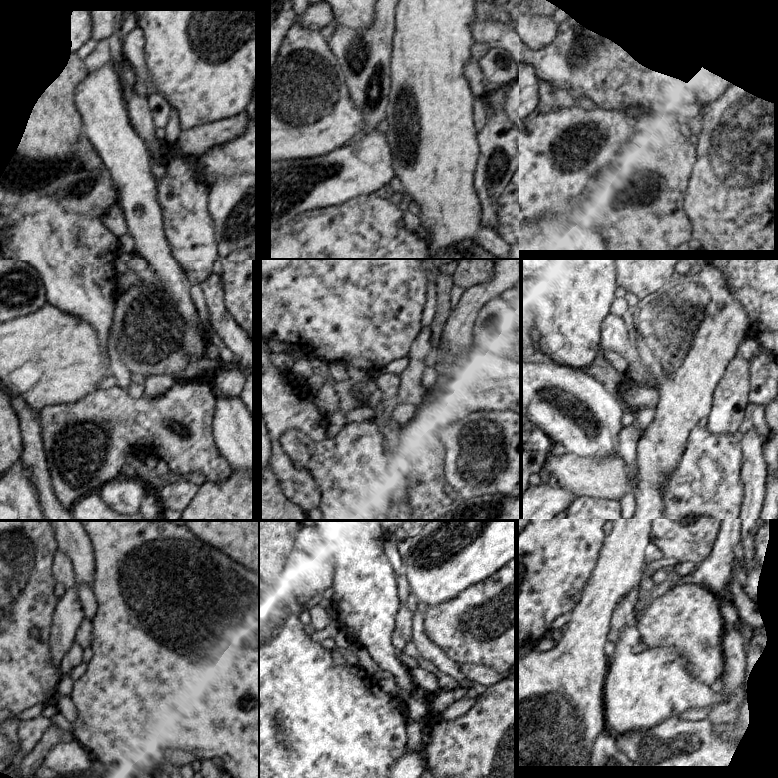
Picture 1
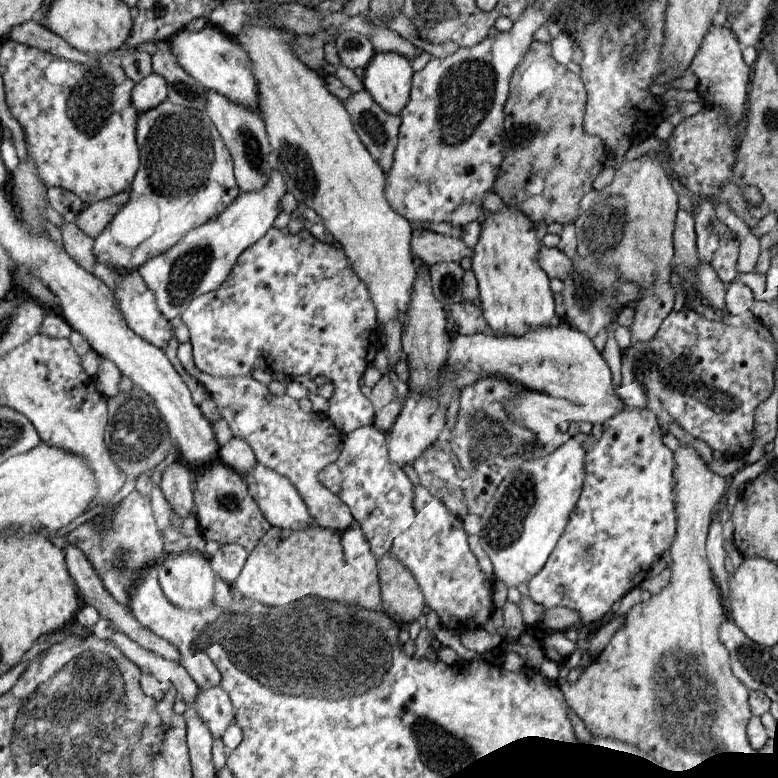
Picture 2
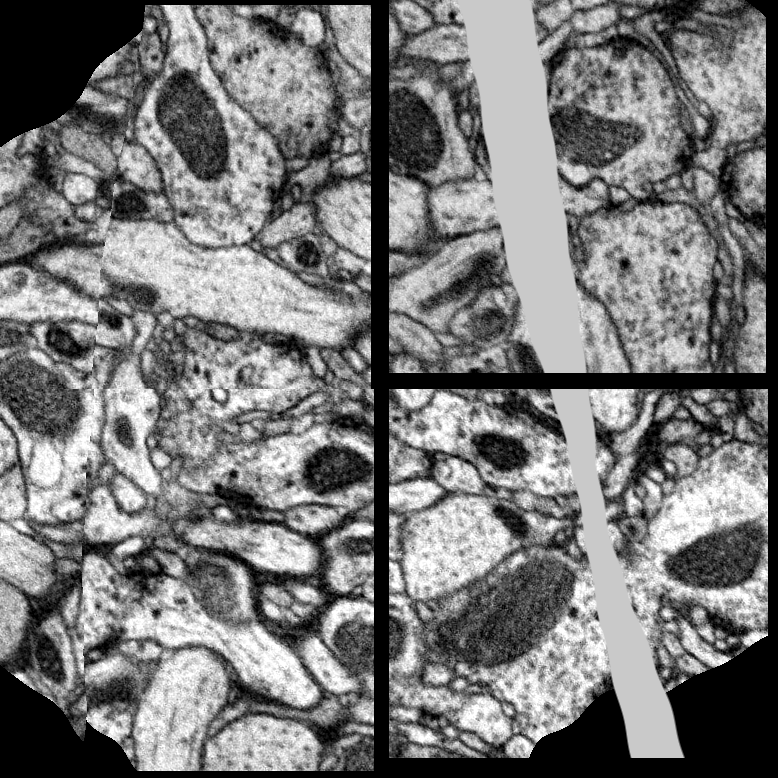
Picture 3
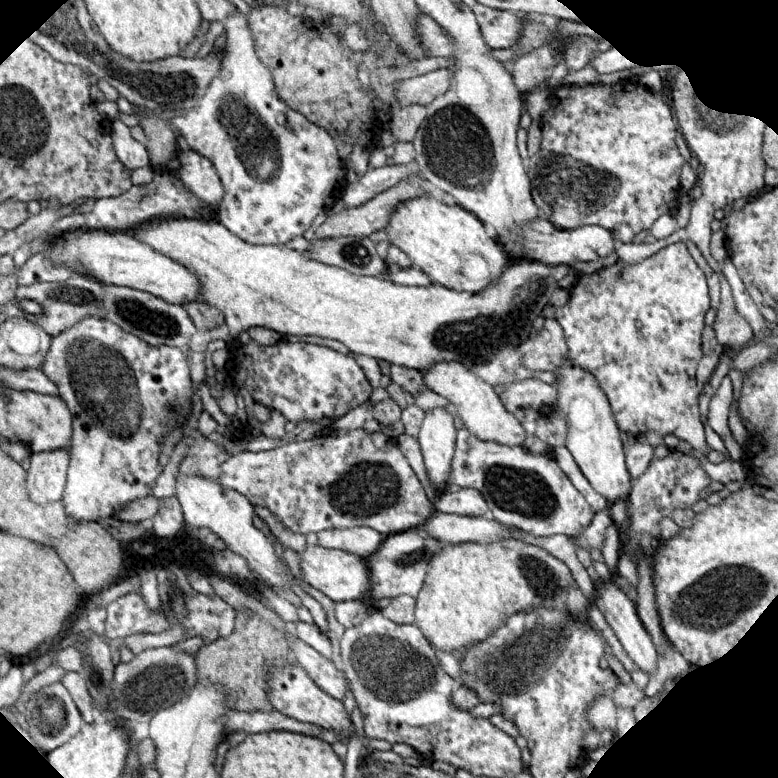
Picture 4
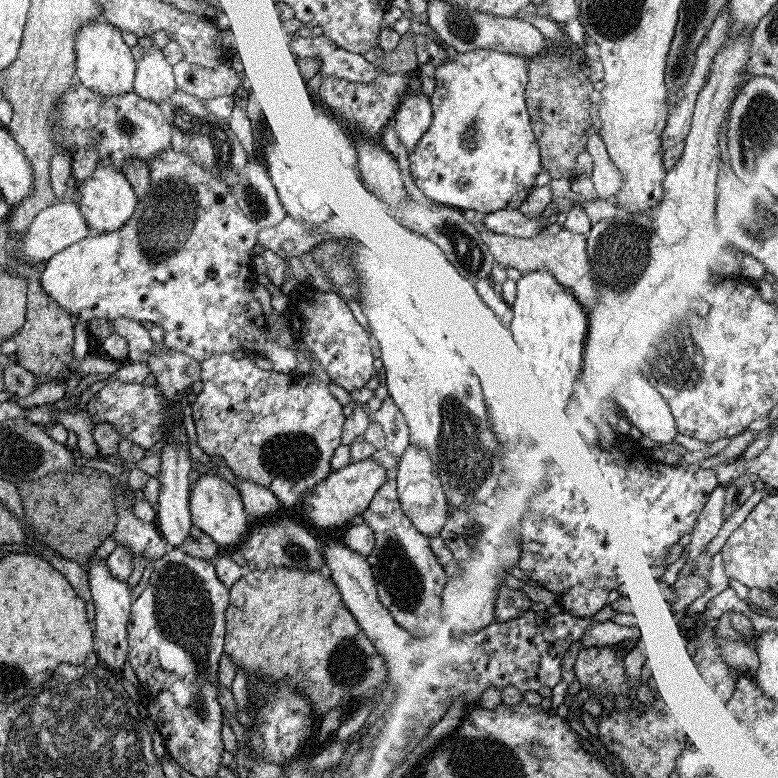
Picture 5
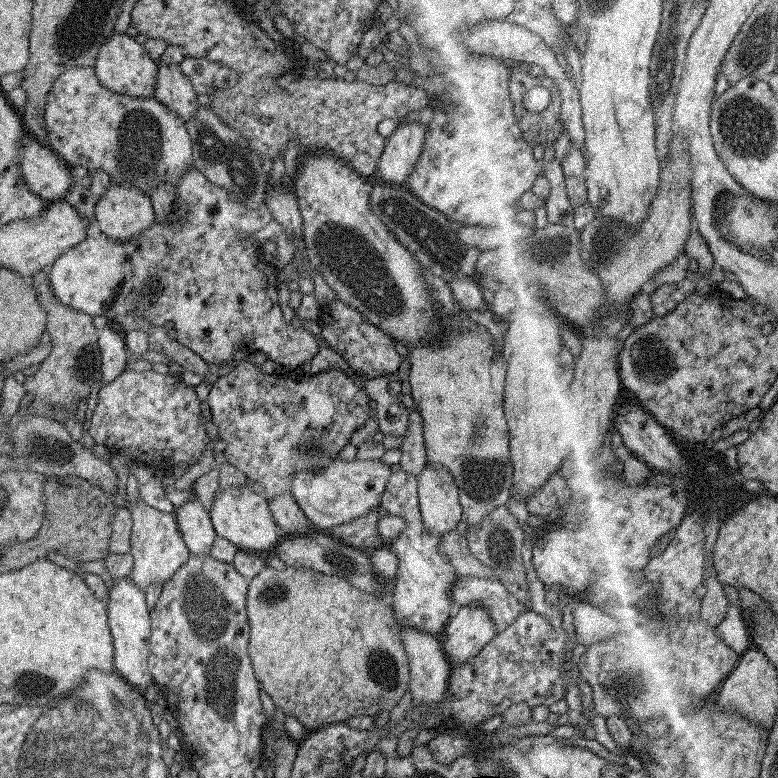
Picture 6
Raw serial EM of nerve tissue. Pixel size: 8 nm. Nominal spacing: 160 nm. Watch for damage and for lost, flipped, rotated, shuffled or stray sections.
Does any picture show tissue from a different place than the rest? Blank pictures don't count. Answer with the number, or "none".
none

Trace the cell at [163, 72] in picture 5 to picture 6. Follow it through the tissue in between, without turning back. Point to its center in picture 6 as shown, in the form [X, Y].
[175, 90]

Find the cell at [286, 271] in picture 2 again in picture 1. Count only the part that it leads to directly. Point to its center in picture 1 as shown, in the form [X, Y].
[342, 285]

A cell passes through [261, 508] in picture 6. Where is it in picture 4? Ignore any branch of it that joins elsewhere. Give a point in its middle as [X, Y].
[335, 573]

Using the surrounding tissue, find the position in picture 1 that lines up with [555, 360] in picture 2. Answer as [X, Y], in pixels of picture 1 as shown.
[578, 414]

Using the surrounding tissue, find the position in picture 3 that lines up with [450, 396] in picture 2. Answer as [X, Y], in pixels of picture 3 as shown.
[400, 310]

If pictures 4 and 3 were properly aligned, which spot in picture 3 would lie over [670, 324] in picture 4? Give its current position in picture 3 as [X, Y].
[683, 275]

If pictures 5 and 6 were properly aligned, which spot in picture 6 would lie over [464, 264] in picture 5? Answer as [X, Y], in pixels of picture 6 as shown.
[452, 278]

